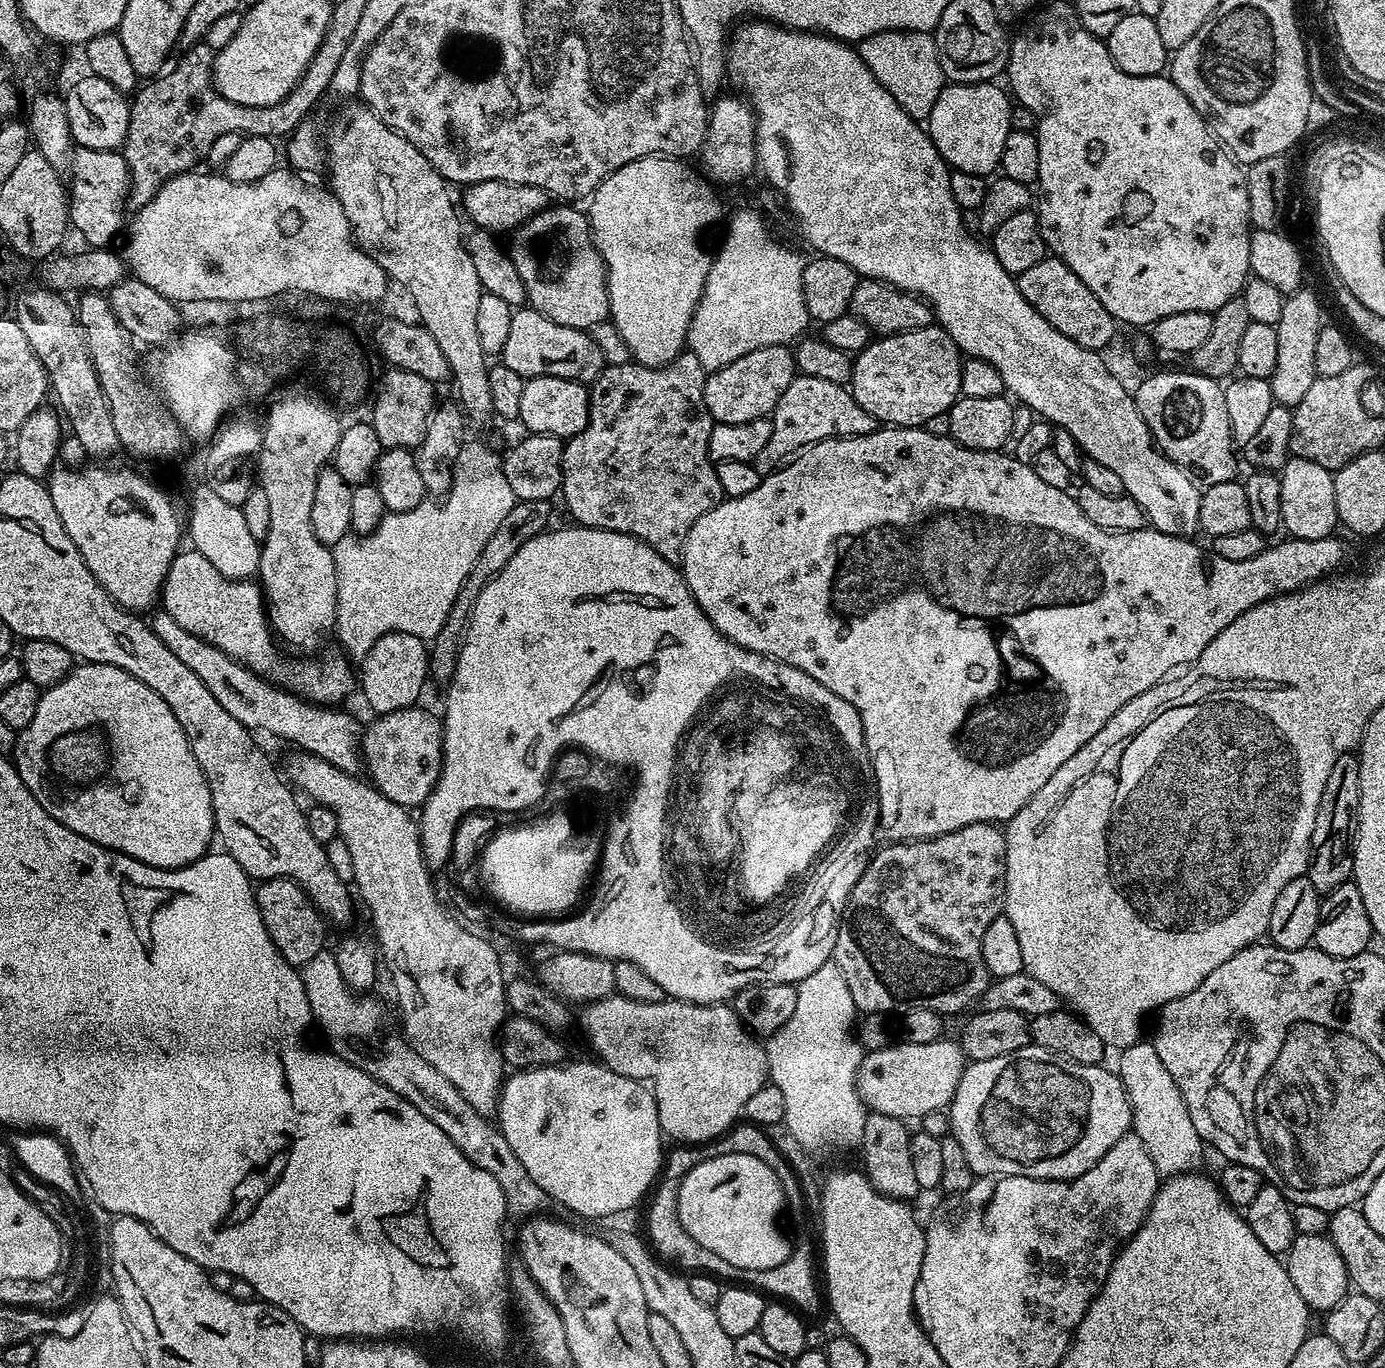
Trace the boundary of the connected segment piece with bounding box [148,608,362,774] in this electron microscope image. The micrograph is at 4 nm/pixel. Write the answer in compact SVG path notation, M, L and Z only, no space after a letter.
M163 608L155 609L149 617L152 632L158 635L162 644L177 655L180 662L206 685L206 690L233 718L238 718L242 726L257 733L269 732L280 740L289 740L297 744L297 749L311 752L312 755L338 766L338 770L359 773L362 768L362 724L359 724L348 712L340 712L336 706L319 706L311 703L273 681L257 676L256 672L239 664L213 644L208 644L189 631L183 630L174 622L169 612Z

